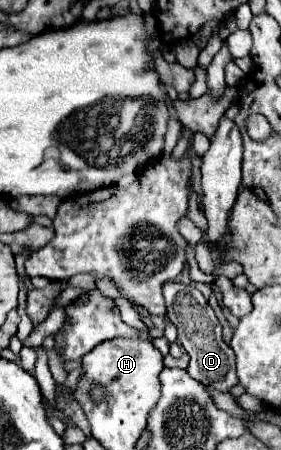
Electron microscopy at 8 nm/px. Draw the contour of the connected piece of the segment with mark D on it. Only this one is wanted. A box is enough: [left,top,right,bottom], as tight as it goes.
[163,282,237,392]

